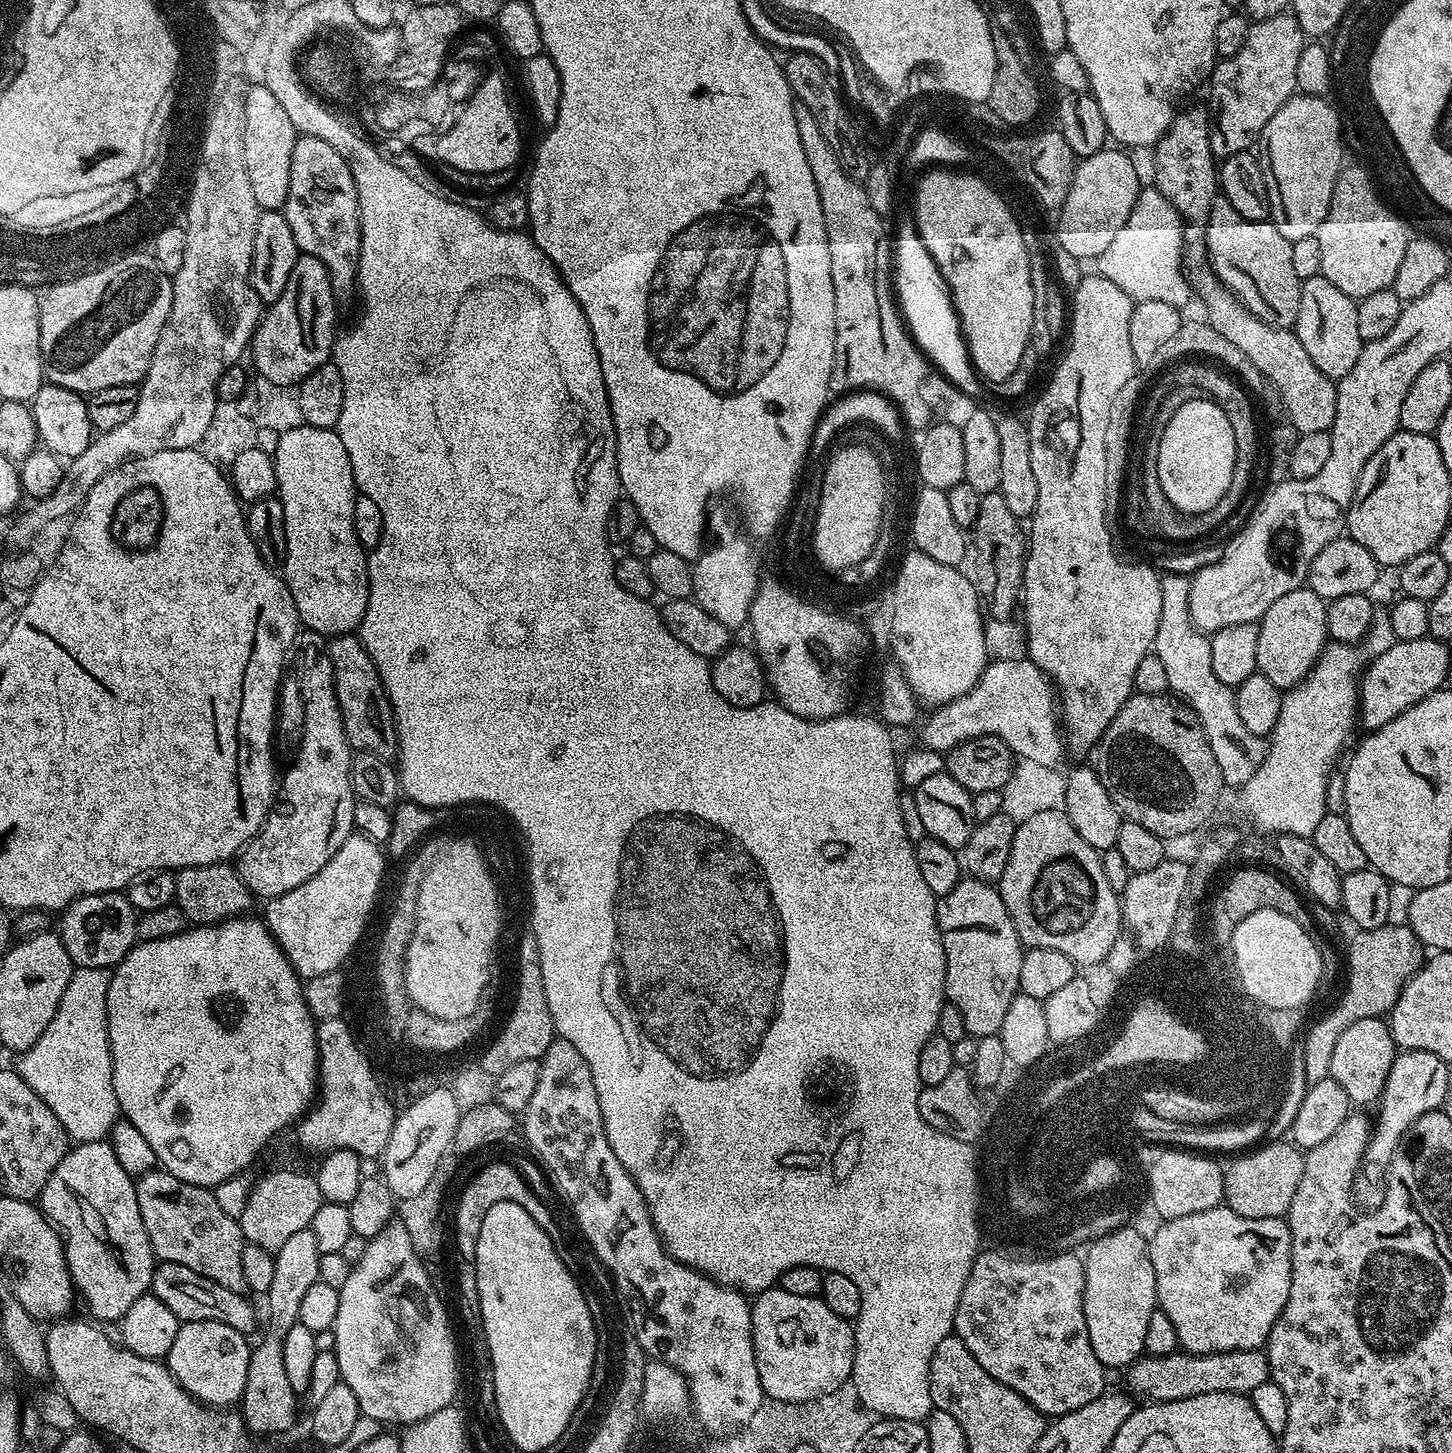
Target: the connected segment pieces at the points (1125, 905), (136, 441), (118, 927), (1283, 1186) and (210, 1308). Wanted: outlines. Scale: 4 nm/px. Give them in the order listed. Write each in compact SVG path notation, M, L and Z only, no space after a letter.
M1166 858L1154 870L1131 873L1122 894L1122 920L1132 931L1131 939L1144 948L1160 948L1172 936L1172 930L1178 926L1175 919L1176 900L1184 886L1185 868L1180 858Z
M235 93L228 95L225 100L220 99L220 104L221 106L215 107L216 116L212 116L212 128L202 129L199 159L194 168L195 193L182 216L182 226L186 230L186 255L182 258L182 270L178 270L178 274L172 277L170 314L158 338L158 346L154 346L150 366L138 385L138 406L130 419L122 422L122 426L114 426L114 430L93 435L90 446L86 446L82 454L71 457L64 464L62 482L58 482L56 489L49 496L32 503L34 505L17 518L16 524L14 520L10 528L10 540L17 544L17 549L27 549L31 545L28 543L43 530L47 520L52 520L55 516L71 517L78 512L93 486L125 460L149 456L151 452L187 452L200 445L203 435L209 429L210 420L214 417L218 401L216 387L220 384L222 374L226 374L230 366L240 364L240 355L249 351L256 325L262 319L262 302L250 282L254 230L258 226L262 210L254 198L250 174L246 170L246 106L238 101Z
M103 892L83 896L63 909L59 917L58 935L77 968L94 966L109 970L119 964L122 957L138 942L136 939L136 917L138 913L120 892Z
M1264 1142L1237 1155L1224 1168L1223 1203L1242 1218L1287 1217L1304 1173L1304 1152L1291 1142Z
M157 1263L152 1275L151 1295L160 1299L181 1322L185 1320L209 1320L222 1322L226 1326L234 1326L234 1330L245 1334L251 1333L252 1315L256 1308L243 1292L226 1290L226 1286L218 1286L218 1282L210 1282L210 1278L202 1278L202 1274L194 1274L187 1266L181 1264Z

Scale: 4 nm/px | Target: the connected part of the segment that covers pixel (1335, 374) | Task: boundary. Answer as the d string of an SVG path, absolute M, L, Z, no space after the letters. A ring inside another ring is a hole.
M1315 276L1300 285L1298 318L1294 325L1296 337L1302 346L1306 346L1306 354L1310 354L1314 366L1318 366L1322 374L1337 382L1343 376L1348 376L1350 370L1354 370L1354 362L1358 362L1362 347L1356 306L1357 301L1342 294L1342 290L1338 290L1338 286L1334 286L1334 282L1325 276Z

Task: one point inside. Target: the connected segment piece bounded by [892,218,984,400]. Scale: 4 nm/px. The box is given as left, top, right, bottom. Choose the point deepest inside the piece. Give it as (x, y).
(925, 302)

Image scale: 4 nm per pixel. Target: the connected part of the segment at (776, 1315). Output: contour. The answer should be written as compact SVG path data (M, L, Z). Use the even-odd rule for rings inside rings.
M778 1286L765 1288L751 1301L752 1341L758 1378L765 1397L786 1403L818 1401L849 1383L856 1357L856 1334L853 1325L838 1318L819 1296L786 1294Z

